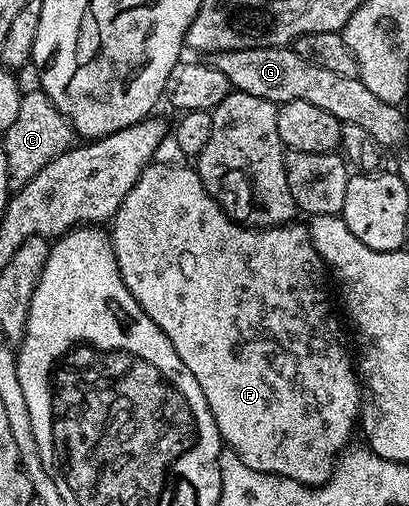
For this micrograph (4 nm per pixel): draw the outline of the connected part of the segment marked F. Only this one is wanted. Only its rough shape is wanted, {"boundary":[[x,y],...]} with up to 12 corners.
{"boundary":[[151,162],[124,286],[253,472],[325,484],[364,393],[309,227]]}

